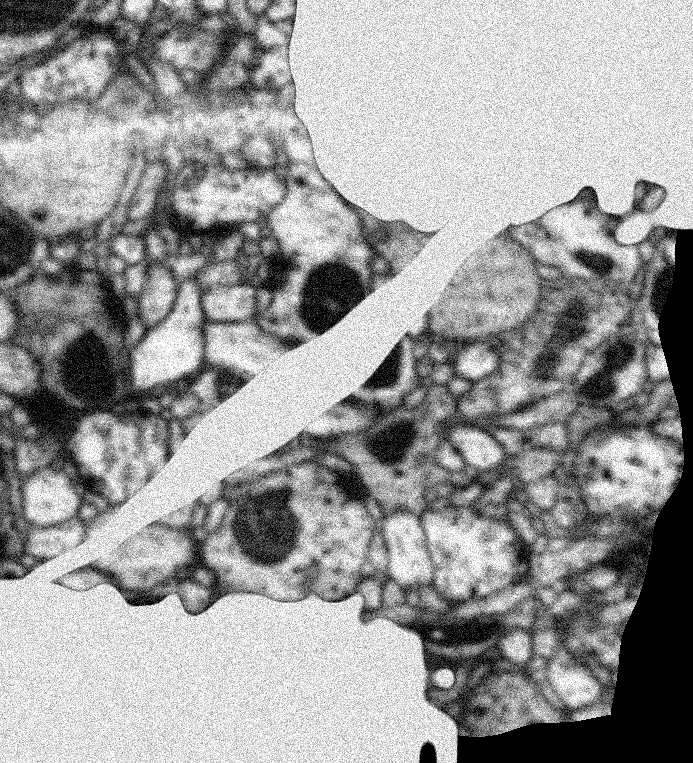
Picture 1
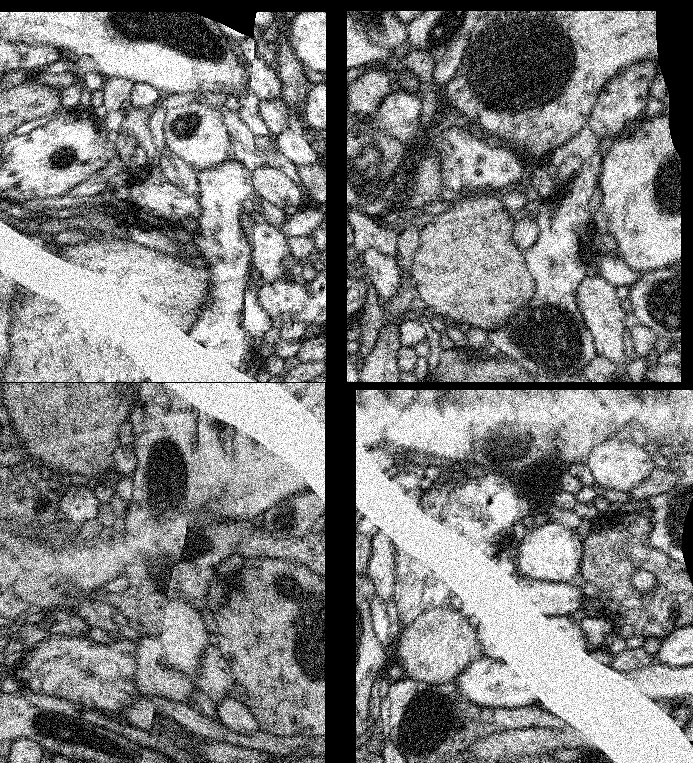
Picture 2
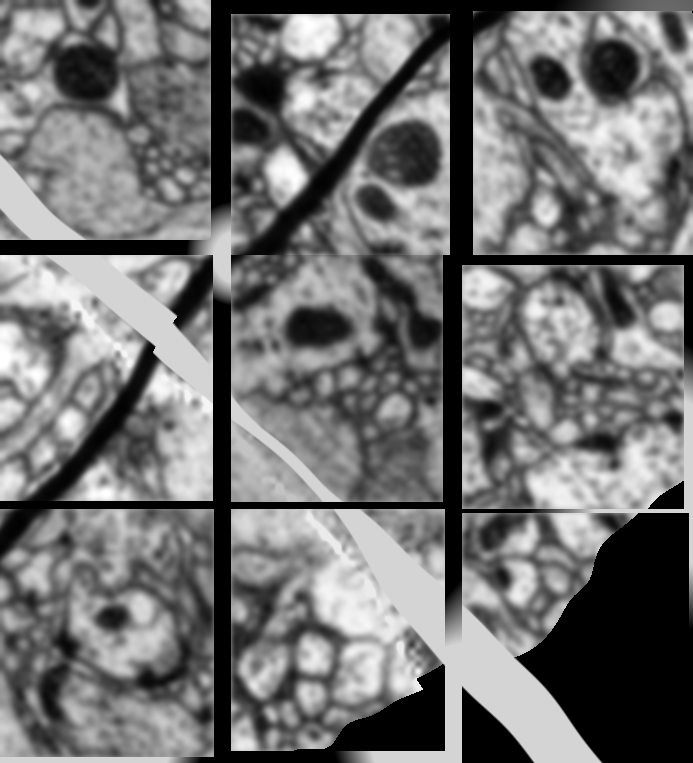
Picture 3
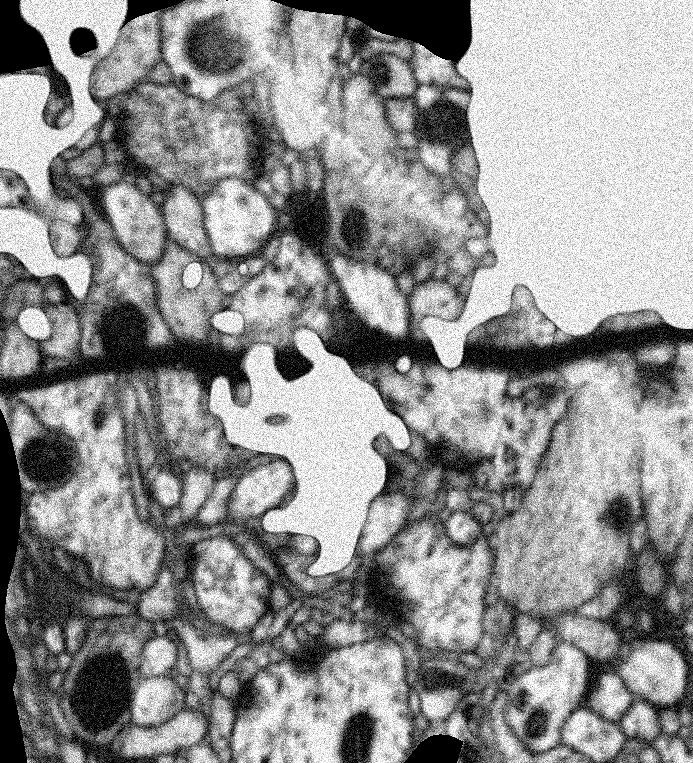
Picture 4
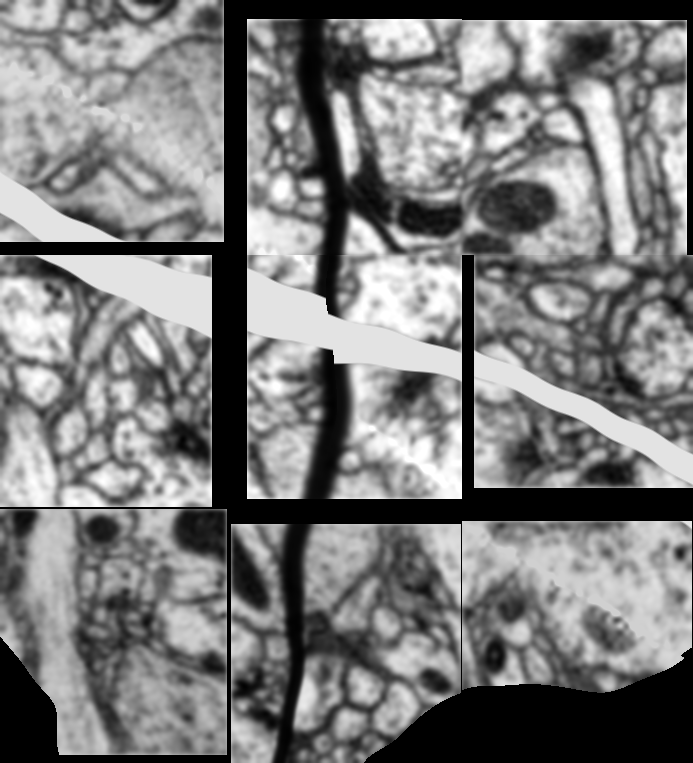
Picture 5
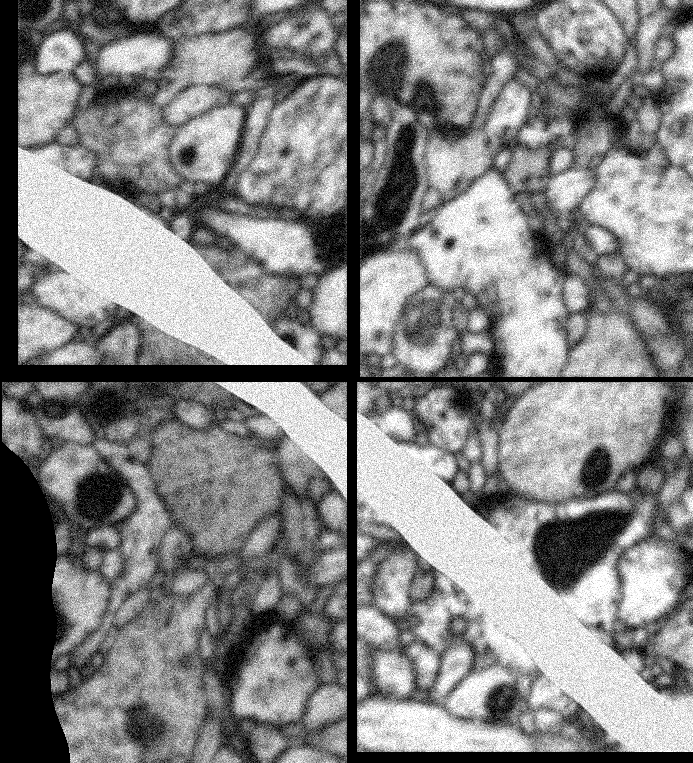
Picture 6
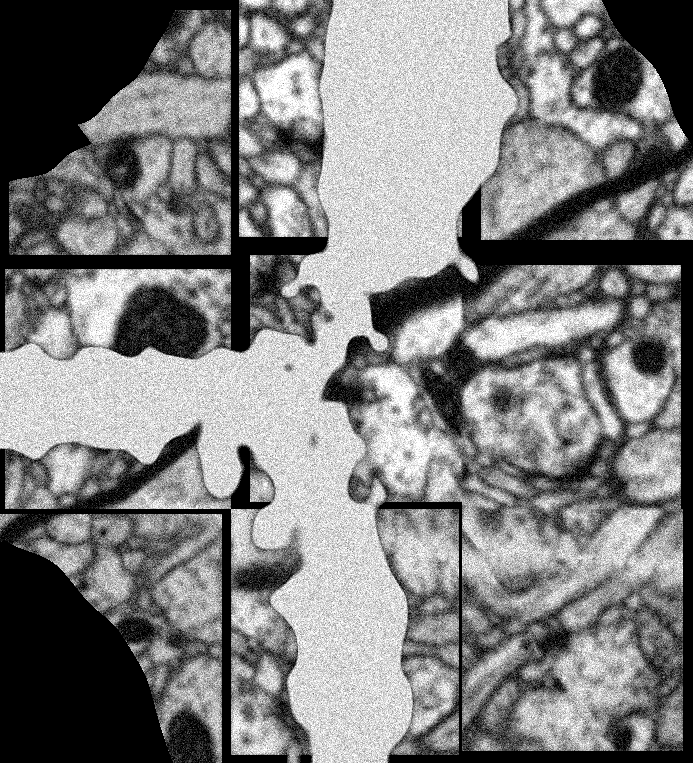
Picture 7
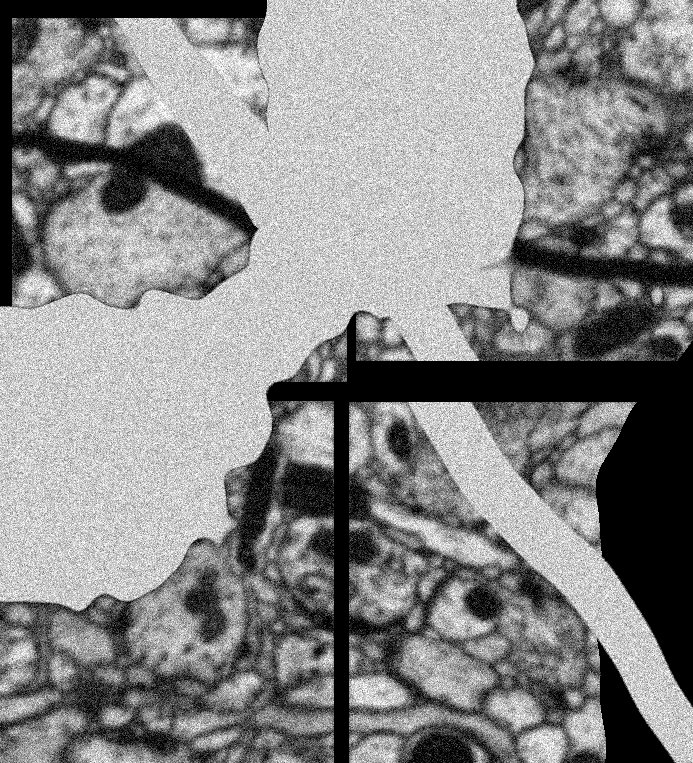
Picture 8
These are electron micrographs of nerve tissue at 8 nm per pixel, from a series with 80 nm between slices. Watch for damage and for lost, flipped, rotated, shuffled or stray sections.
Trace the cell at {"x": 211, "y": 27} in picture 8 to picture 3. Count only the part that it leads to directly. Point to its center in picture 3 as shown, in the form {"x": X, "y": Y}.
{"x": 35, "y": 582}

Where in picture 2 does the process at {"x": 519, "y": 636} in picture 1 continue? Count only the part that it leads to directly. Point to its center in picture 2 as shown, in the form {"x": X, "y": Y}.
{"x": 25, "y": 757}

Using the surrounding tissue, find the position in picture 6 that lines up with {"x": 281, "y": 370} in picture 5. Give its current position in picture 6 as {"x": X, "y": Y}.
{"x": 456, "y": 417}

